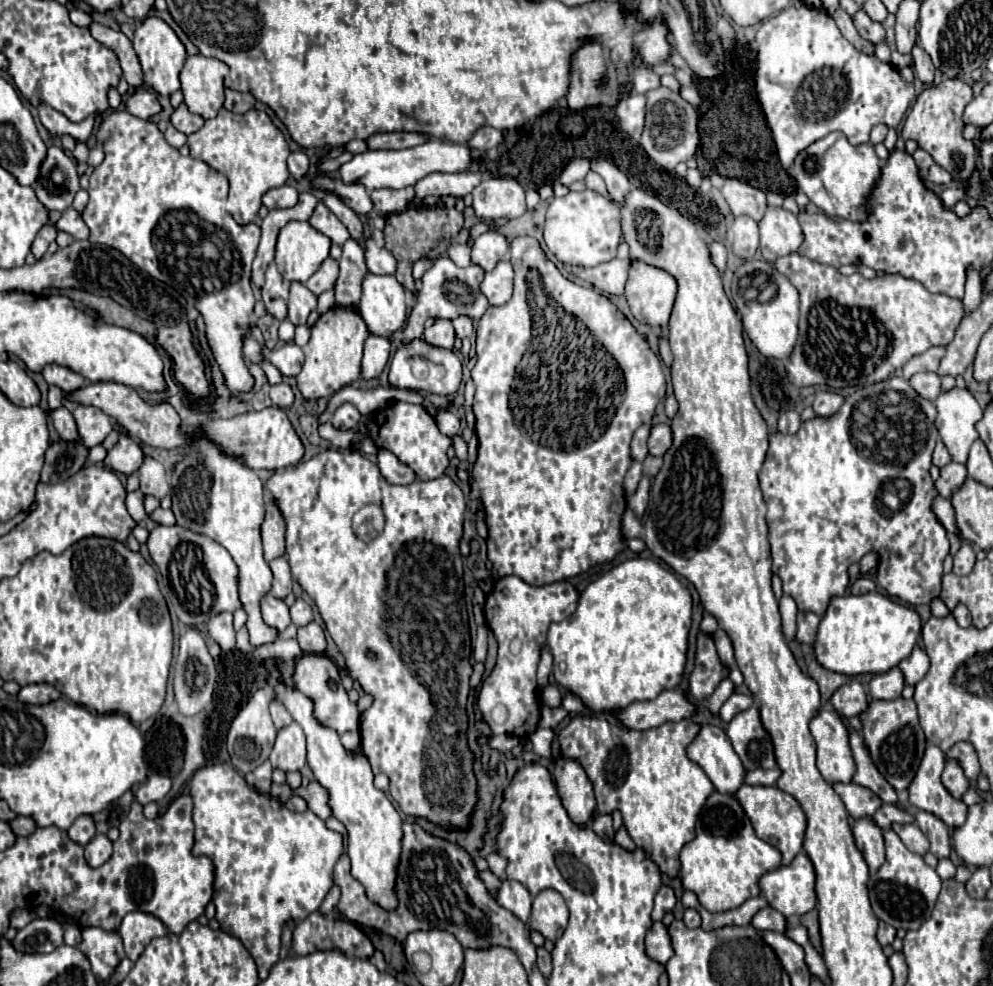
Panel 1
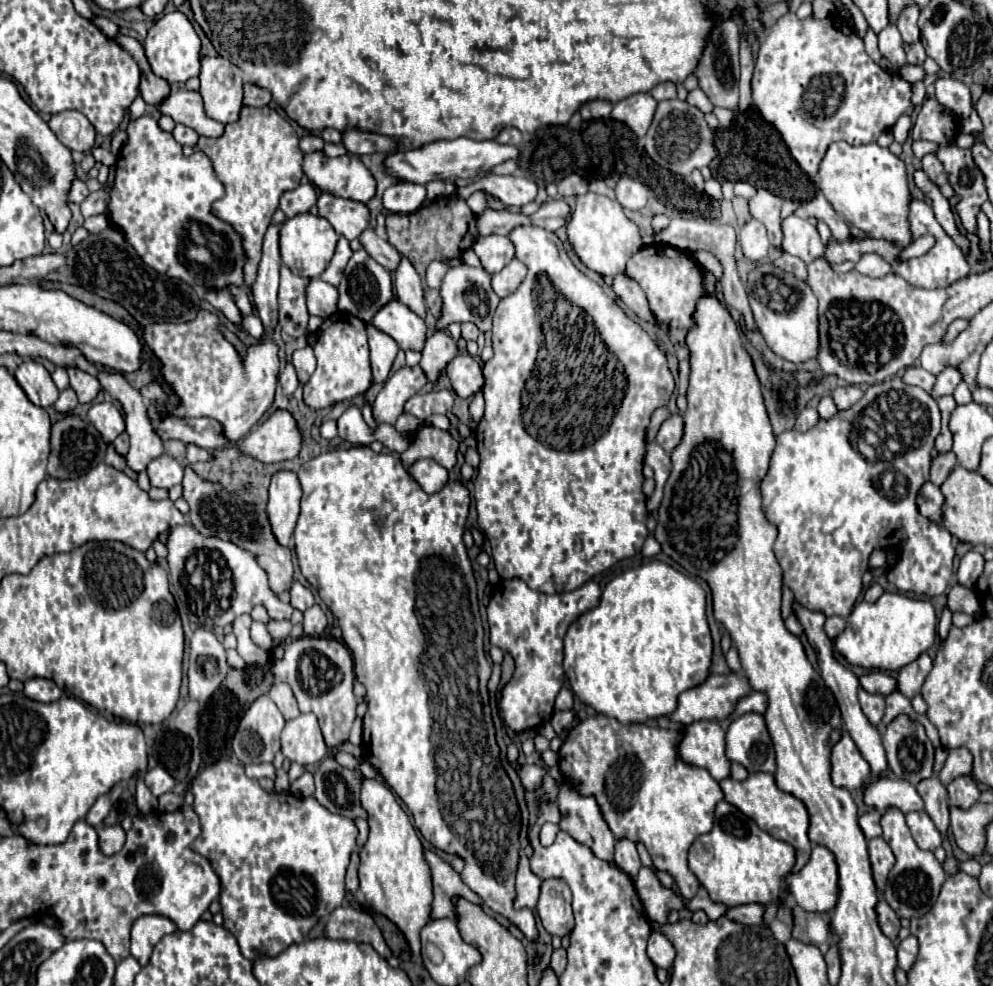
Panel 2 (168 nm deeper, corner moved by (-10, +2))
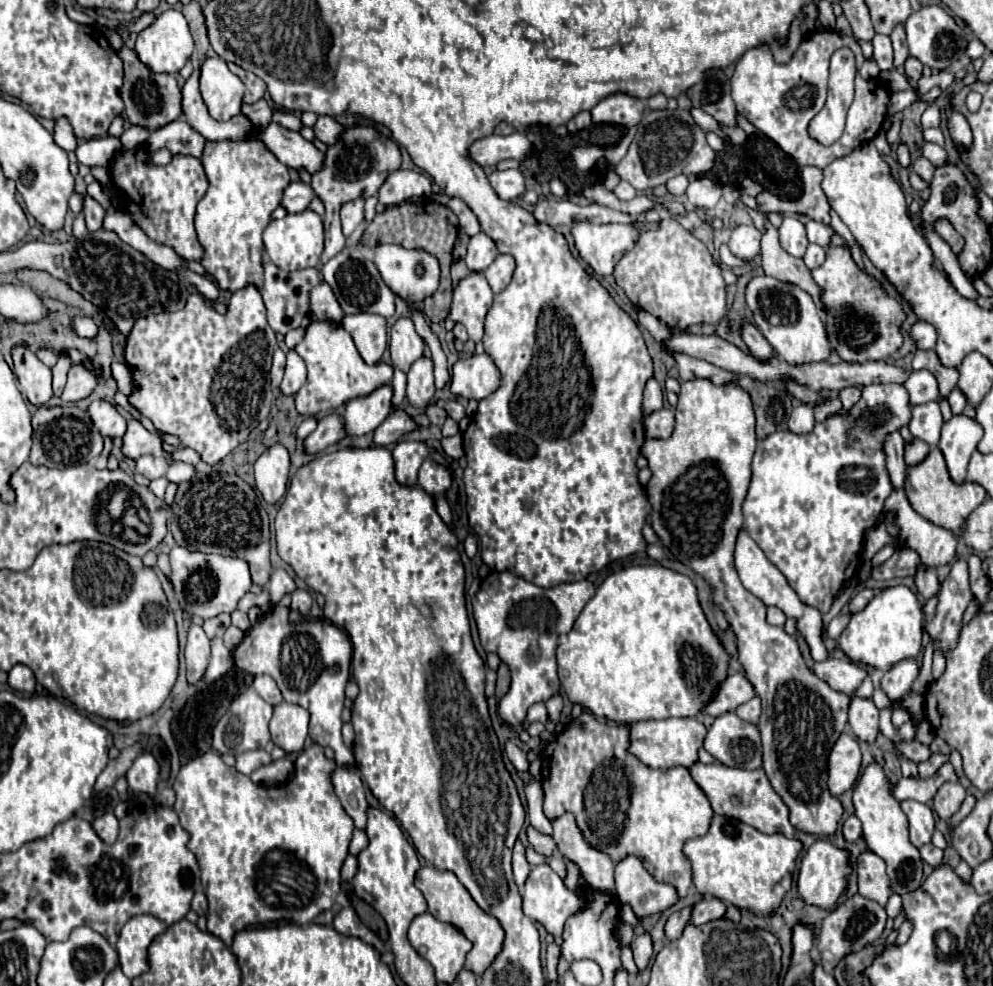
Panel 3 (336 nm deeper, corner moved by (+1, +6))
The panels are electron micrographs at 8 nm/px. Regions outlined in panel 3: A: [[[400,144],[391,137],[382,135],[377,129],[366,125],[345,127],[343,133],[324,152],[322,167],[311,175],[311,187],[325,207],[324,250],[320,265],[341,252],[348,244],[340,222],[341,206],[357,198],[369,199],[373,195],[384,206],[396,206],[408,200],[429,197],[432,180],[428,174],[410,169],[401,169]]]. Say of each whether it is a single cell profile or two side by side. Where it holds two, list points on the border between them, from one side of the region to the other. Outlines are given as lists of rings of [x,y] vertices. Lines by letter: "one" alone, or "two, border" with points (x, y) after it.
A: two, border (400, 168), (394, 170), (384, 180), (378, 188), (377, 195)

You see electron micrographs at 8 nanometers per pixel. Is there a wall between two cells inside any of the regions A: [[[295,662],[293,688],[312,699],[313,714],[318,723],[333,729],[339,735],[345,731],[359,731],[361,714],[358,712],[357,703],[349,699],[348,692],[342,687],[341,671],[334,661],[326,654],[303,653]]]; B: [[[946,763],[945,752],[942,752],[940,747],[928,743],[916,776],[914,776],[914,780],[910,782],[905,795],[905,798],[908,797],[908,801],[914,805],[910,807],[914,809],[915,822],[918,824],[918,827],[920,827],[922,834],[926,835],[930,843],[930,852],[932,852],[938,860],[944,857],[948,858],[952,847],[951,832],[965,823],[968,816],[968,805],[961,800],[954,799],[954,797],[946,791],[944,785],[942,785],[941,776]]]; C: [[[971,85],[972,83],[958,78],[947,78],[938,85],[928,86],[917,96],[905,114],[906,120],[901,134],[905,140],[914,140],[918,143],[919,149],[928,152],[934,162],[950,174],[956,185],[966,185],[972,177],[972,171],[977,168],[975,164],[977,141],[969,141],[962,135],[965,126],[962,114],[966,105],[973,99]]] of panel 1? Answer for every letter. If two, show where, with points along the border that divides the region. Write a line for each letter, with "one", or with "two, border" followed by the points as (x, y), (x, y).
A: one
B: two, border (914, 810), (921, 809), (932, 812), (951, 831)
C: one

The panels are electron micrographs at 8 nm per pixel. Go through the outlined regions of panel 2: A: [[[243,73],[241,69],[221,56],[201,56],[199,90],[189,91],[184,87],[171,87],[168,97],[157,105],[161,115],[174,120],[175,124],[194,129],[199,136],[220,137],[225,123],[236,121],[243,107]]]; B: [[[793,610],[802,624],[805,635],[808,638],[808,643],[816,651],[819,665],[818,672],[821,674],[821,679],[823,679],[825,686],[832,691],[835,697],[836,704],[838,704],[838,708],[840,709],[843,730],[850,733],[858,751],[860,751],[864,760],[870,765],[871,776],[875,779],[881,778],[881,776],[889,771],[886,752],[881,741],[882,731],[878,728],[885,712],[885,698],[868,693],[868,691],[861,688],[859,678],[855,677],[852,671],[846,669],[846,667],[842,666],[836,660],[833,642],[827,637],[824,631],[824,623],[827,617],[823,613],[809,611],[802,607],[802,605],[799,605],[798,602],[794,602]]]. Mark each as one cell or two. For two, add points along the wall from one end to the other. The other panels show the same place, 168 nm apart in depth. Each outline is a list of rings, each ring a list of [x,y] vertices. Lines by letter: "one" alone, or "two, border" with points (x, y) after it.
A: two, border (199, 90), (203, 111), (208, 116), (224, 124)
B: two, border (860, 688), (856, 691), (859, 707), (863, 714), (877, 727)

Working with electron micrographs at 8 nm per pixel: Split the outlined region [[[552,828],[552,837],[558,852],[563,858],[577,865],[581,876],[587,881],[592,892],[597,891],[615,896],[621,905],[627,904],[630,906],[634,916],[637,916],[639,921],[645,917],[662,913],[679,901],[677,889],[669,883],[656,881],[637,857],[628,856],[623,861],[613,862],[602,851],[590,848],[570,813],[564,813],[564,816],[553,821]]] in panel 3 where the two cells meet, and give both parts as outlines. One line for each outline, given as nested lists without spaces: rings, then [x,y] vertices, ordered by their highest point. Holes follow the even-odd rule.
[[[564,813],[564,816],[552,822],[552,828],[552,837],[558,852],[563,858],[577,865],[592,892],[616,896],[614,881],[616,862],[602,851],[592,849],[586,844],[574,817],[570,816],[570,813]]]
[[[637,857],[616,862],[614,881],[617,901],[629,905],[639,921],[662,913],[679,901],[677,889],[656,881]]]

